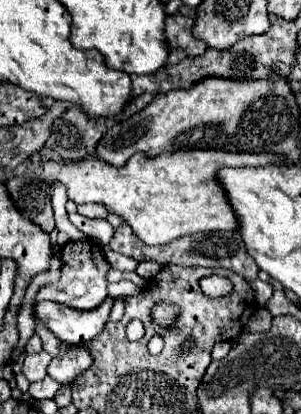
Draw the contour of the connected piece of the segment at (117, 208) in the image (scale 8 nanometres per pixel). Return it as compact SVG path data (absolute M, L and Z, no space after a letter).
M191 150L191 152L177 152L177 154L161 154L157 158L145 158L145 154L133 154L123 168L115 168L105 164L97 158L79 160L79 162L45 162L39 168L39 174L45 182L61 182L67 188L69 200L75 204L85 202L99 202L105 204L109 212L121 216L133 232L149 246L167 244L185 234L197 232L217 232L217 230L237 230L239 218L235 210L229 206L229 198L225 188L217 180L219 168L243 168L243 166L265 166L265 164L285 164L285 156L281 154L245 154L245 152L219 152L219 150Z

